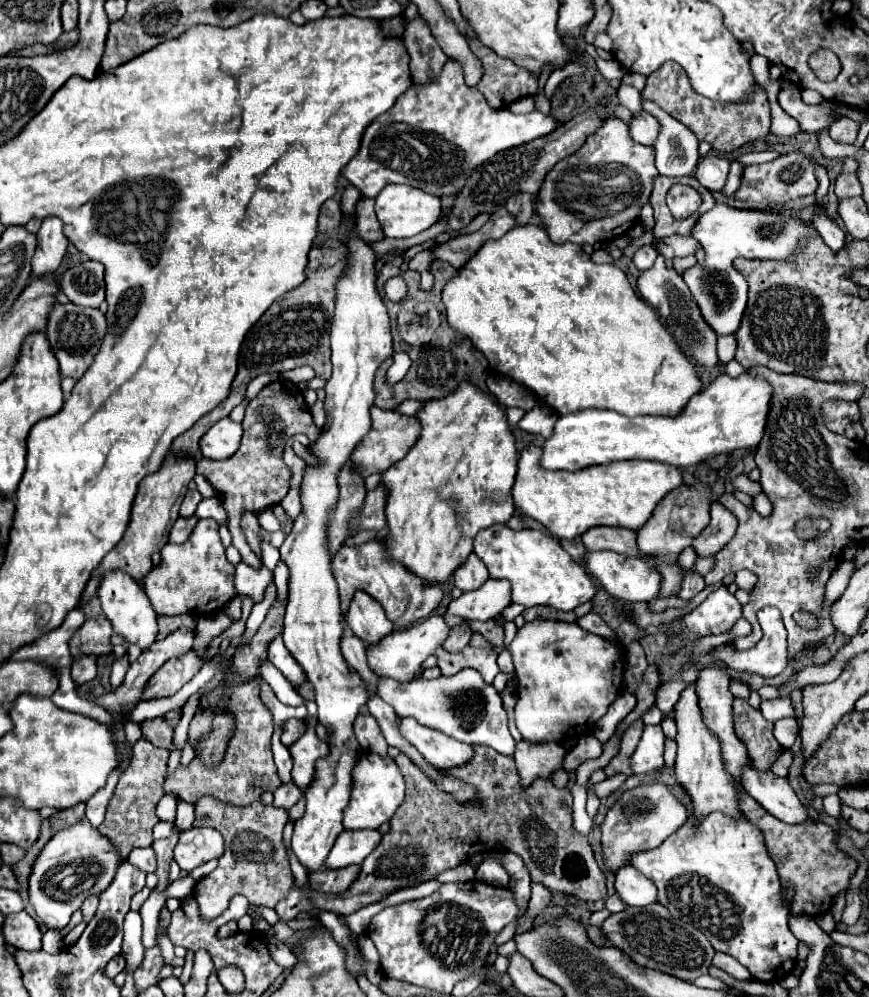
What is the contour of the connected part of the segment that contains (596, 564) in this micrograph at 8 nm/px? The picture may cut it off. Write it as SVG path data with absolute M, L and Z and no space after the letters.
M586 550L584 568L614 598L620 598L626 602L650 602L658 596L660 576L658 572L650 570L650 566L644 564L642 560L630 562L626 556L612 550Z

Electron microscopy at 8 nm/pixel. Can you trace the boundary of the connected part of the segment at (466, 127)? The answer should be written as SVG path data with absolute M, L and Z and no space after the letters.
M448 60L442 68L442 74L436 76L430 84L426 86L410 86L396 104L378 116L368 130L362 136L360 152L356 158L352 158L342 174L356 186L362 196L366 198L376 198L378 192L386 184L408 184L412 188L420 188L428 194L434 194L438 198L448 198L452 194L458 194L464 186L466 180L472 176L476 168L480 168L484 162L492 160L492 156L526 144L530 140L536 140L556 128L556 120L552 116L544 116L538 110L532 114L514 114L510 110L494 110L488 106L484 96L478 92L478 88L468 88L464 84L464 70L456 60Z

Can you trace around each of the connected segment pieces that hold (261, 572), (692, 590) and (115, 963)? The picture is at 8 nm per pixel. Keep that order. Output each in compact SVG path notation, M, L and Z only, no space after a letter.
M242 562L236 564L236 592L250 596L254 602L262 600L260 596L270 580L272 580L272 572L266 566L252 568Z
M690 570L690 572L684 576L684 582L682 582L682 588L680 588L678 598L690 600L690 598L694 598L698 592L702 592L702 590L704 590L704 586L706 586L706 582L704 582L702 574L698 574L698 572L692 572L692 570Z
M122 954L114 956L114 958L108 962L108 966L106 966L106 976L114 978L116 974L120 974L120 972L124 970L124 966L126 966L126 962L124 962L124 956L122 956Z

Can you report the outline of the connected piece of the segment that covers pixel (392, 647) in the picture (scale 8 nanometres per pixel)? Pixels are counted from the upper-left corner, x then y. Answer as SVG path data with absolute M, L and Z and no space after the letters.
M430 616L424 622L408 628L408 630L392 632L378 646L368 648L368 666L378 676L388 676L388 678L394 678L398 682L408 682L408 680L412 680L416 676L422 662L430 654L434 654L436 648L440 648L446 642L446 638L450 636L450 630L452 628L446 624L444 616Z

